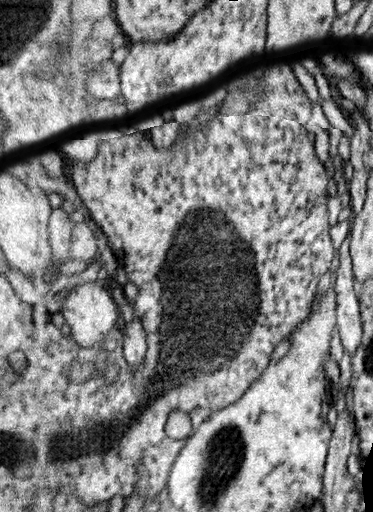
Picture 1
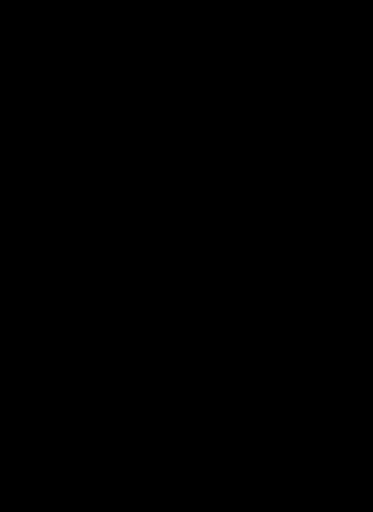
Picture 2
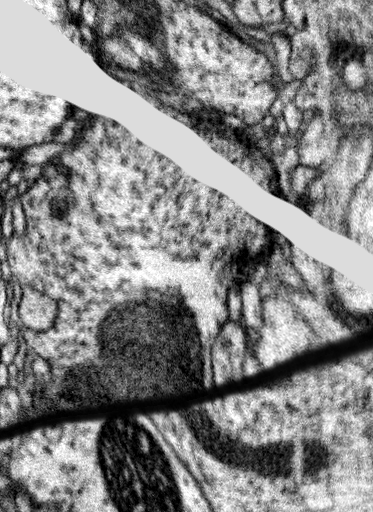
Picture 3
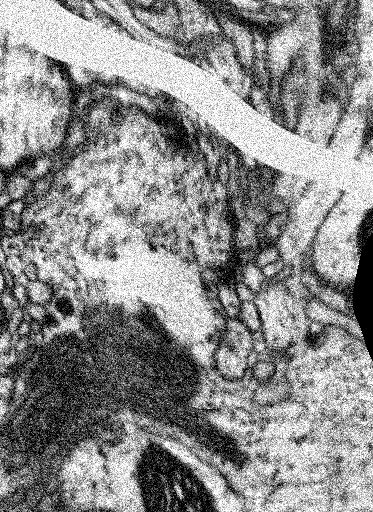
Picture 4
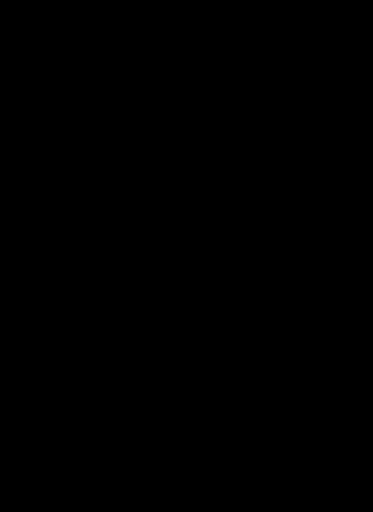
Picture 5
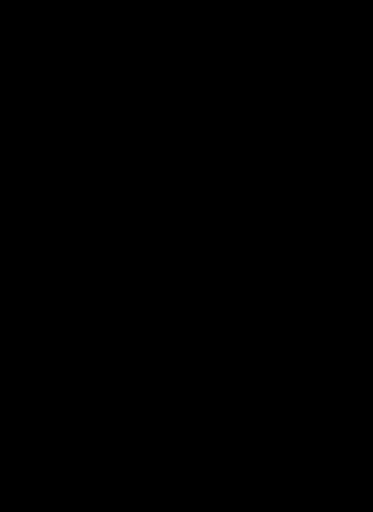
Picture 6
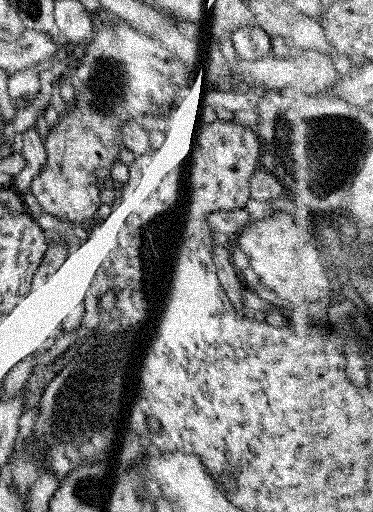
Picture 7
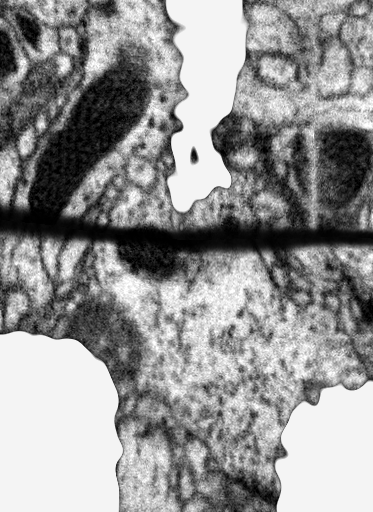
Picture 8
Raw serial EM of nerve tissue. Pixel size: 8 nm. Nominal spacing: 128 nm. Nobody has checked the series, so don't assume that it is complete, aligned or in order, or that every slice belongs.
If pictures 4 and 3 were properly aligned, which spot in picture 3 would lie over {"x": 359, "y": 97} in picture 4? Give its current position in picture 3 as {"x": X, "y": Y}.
{"x": 368, "y": 99}

